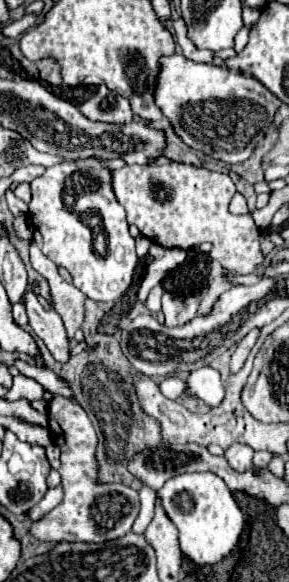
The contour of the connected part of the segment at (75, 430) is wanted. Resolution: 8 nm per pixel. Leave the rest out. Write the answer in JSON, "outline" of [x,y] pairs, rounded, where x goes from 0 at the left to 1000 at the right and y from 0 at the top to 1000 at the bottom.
{"outline":[[[183,680],[170,698],[176,756],[211,770],[218,863],[107,904],[107,918],[156,931],[370,931],[433,921],[481,883],[481,849],[433,832],[336,828],[336,746],[294,704],[218,680]]]}

